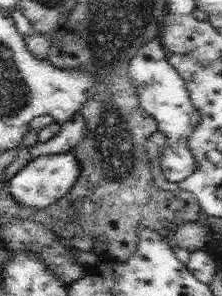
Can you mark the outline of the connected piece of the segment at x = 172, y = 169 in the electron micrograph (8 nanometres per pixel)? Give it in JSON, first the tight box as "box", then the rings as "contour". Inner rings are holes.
{"box":[129,38,199,182],"contour":[[[159,38],[145,44],[129,64],[129,80],[137,91],[141,109],[147,112],[158,125],[158,130],[166,136],[165,148],[160,156],[163,175],[171,182],[181,182],[197,168],[197,161],[189,149],[189,137],[199,125],[196,112],[189,96],[187,85],[177,69],[169,62],[169,53]]]}

